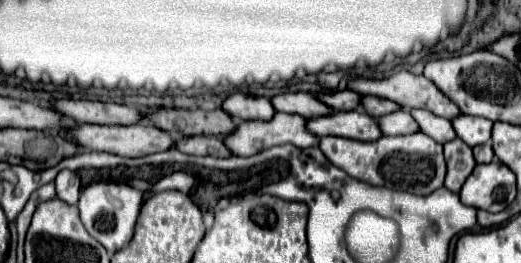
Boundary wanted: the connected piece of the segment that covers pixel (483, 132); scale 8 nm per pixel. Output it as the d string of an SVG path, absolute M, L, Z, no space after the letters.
M460 114L458 118L452 120L452 126L454 126L458 138L462 142L466 142L470 148L474 148L474 146L486 144L490 140L490 132L492 132L494 124L492 124L492 120L486 120L486 118Z

